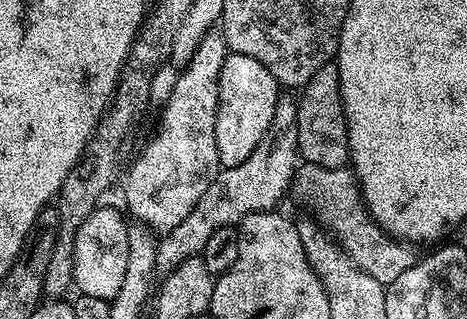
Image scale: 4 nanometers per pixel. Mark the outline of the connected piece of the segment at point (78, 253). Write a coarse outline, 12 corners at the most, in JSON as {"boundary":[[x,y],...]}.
{"boundary":[[102,205],[80,225],[73,280],[112,301],[127,272],[130,225]]}

